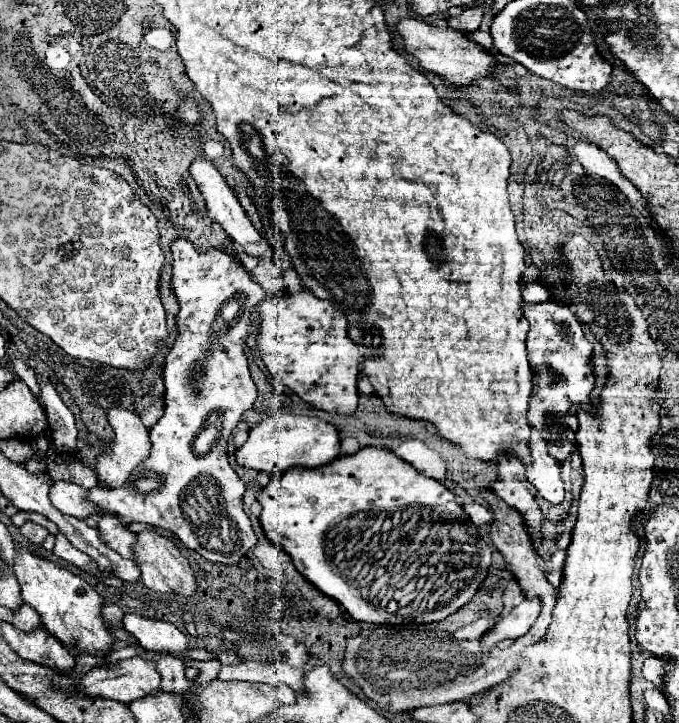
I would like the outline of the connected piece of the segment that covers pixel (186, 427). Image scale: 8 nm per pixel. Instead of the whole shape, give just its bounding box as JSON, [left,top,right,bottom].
[88,239,264,563]

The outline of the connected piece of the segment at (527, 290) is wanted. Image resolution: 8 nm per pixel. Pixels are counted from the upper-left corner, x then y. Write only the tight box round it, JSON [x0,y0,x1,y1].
[522,281,548,303]

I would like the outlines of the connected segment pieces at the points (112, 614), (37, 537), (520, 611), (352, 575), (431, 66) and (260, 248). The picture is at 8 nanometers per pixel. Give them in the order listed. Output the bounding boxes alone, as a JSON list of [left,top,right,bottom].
[[102,603,124,629],[20,523,48,543],[480,599,540,655],[258,447,492,625],[398,17,494,85],[190,159,270,259]]

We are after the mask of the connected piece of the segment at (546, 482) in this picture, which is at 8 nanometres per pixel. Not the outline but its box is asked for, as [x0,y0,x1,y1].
[524,429,564,505]

